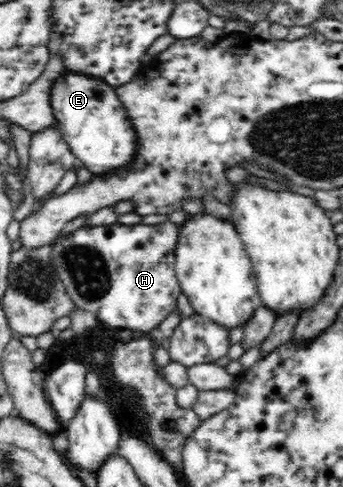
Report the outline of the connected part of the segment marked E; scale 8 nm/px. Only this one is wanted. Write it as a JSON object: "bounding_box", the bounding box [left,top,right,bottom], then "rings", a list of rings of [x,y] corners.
{"bounding_box":[50,69,134,175],"rings":[[[63,69],[61,75],[50,83],[50,107],[73,156],[93,175],[124,168],[134,159],[134,127],[127,118],[116,88],[104,80]]]}

